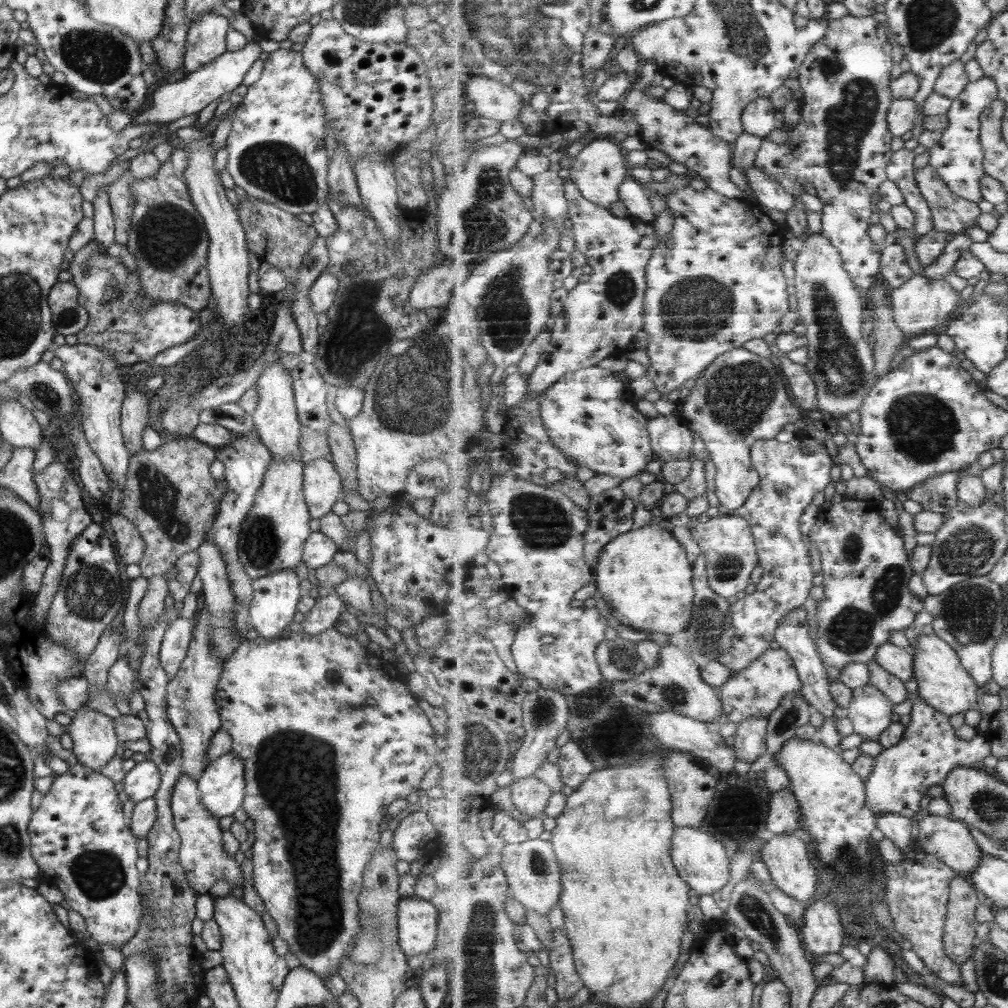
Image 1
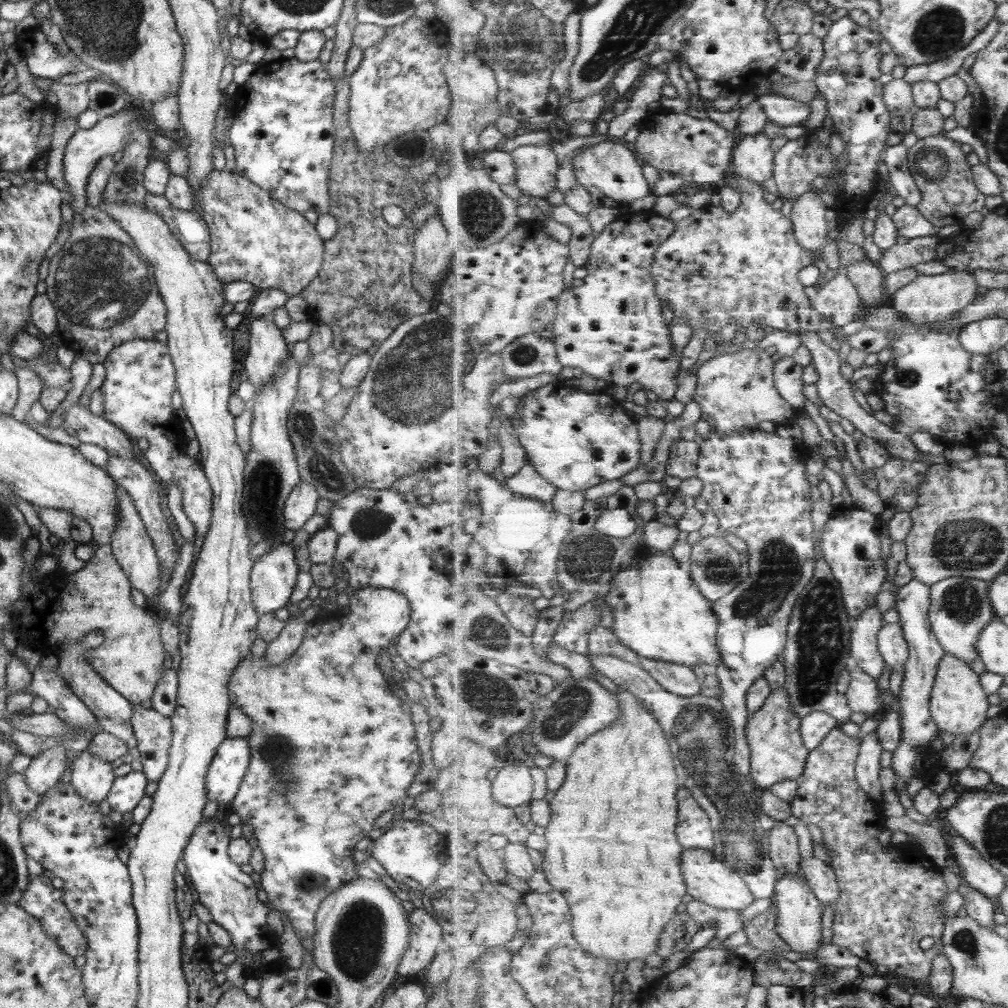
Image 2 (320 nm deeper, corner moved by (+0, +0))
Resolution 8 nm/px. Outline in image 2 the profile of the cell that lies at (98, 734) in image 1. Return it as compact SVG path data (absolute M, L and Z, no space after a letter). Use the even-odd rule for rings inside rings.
M86 750L72 762L70 785L75 795L89 804L98 805L107 797L114 778L109 762L91 756Z

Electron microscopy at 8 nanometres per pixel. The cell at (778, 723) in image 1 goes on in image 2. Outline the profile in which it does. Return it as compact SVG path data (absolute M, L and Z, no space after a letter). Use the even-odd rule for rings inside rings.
M817 553L817 564L815 577L799 596L798 603L795 603L794 614L788 626L786 650L783 661L786 667L785 688L788 692L789 702L794 710L794 715L805 718L815 711L825 711L838 720L839 724L847 723L853 714L849 706L848 698L838 691L838 678L847 671L852 664L851 657L851 635L853 620L851 620L847 607L843 602L843 592L839 582L832 574L831 566L824 560L821 553Z

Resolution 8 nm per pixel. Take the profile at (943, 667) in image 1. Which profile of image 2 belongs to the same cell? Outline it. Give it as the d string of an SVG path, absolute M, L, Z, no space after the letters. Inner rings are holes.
M946 653L938 668L937 678L932 690L930 709L933 720L941 731L954 736L975 734L989 719L991 704L987 700L988 692L983 688L980 674L973 672L969 663L957 656Z

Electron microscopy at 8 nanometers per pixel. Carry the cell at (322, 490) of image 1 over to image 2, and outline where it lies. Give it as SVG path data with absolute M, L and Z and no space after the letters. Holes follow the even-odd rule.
M299 481L285 497L283 512L283 527L297 531L313 516L318 494L315 488L306 482Z

